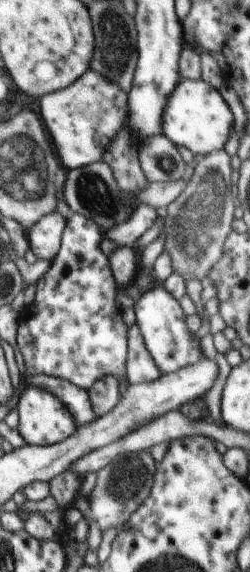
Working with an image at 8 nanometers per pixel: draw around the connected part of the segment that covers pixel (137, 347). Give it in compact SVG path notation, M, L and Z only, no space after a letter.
M137 325L129 330L128 385L144 384L161 377Z

